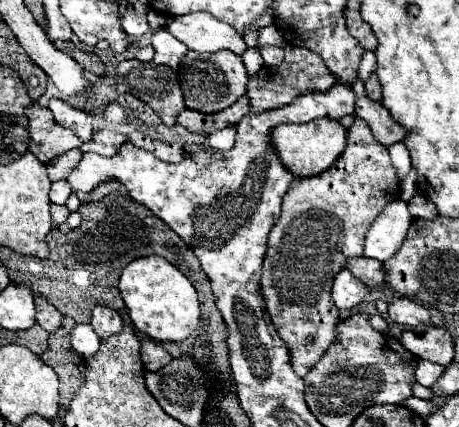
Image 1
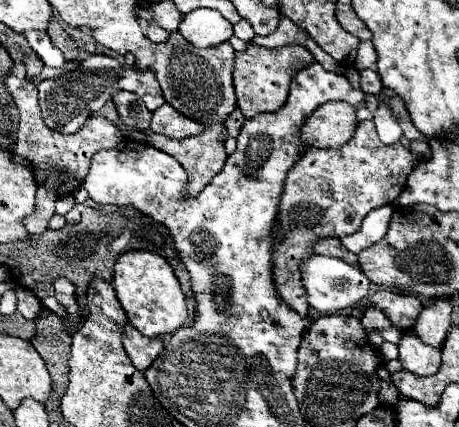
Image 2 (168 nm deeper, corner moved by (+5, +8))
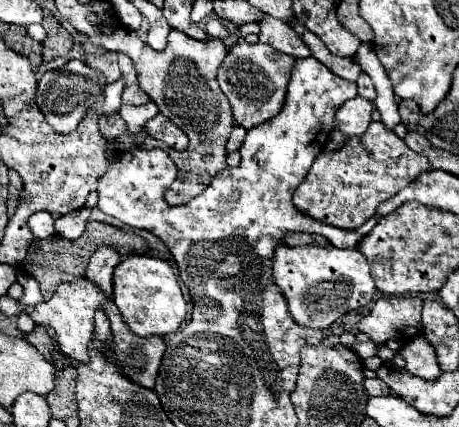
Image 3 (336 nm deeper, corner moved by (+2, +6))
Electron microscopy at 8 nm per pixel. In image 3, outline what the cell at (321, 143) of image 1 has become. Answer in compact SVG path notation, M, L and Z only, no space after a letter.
M360 96L344 102L334 114L334 130L342 132L348 138L364 134L370 124L372 110L374 110L374 104Z

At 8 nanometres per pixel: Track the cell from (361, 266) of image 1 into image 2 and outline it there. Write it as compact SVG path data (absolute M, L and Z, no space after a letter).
M321 238L321 240L317 240L315 242L315 246L313 246L313 252L315 254L323 254L323 256L335 256L335 258L341 258L341 260L345 260L345 262L349 262L349 264L355 264L355 266L359 266L359 262L357 262L357 256L353 254L353 252L349 252L341 242L339 242L339 238Z

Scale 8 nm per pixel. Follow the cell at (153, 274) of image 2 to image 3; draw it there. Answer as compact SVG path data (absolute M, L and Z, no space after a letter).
M130 256L114 270L114 304L120 308L122 318L138 336L166 336L178 330L186 318L186 300L166 260L154 256Z

